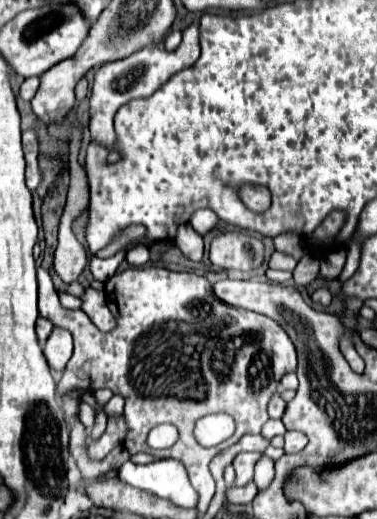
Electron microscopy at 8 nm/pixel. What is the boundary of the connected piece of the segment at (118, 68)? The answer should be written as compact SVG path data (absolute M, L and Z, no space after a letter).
M195 21L183 31L183 41L175 51L167 51L163 45L149 45L133 55L125 57L123 61L107 63L95 73L95 83L91 89L91 109L89 109L89 133L91 141L99 143L109 149L109 161L119 161L121 151L115 145L115 131L113 131L113 117L121 105L135 97L149 97L153 95L171 75L181 69L191 67L199 59L199 23Z

